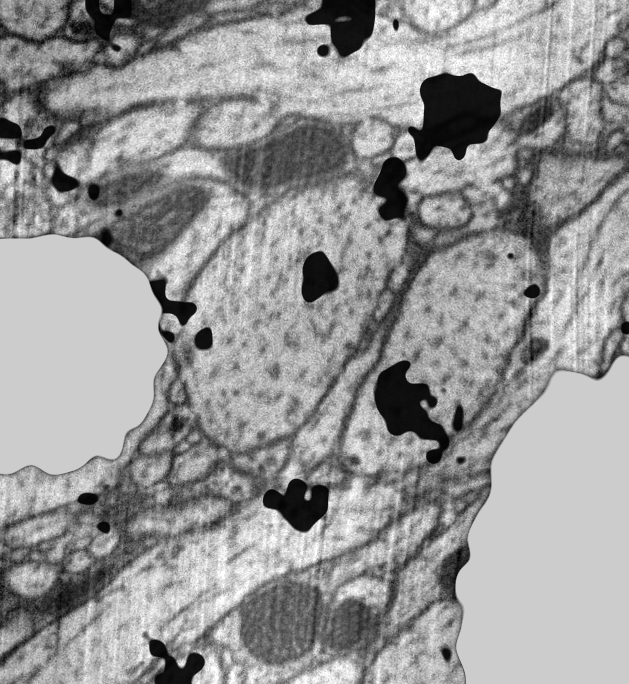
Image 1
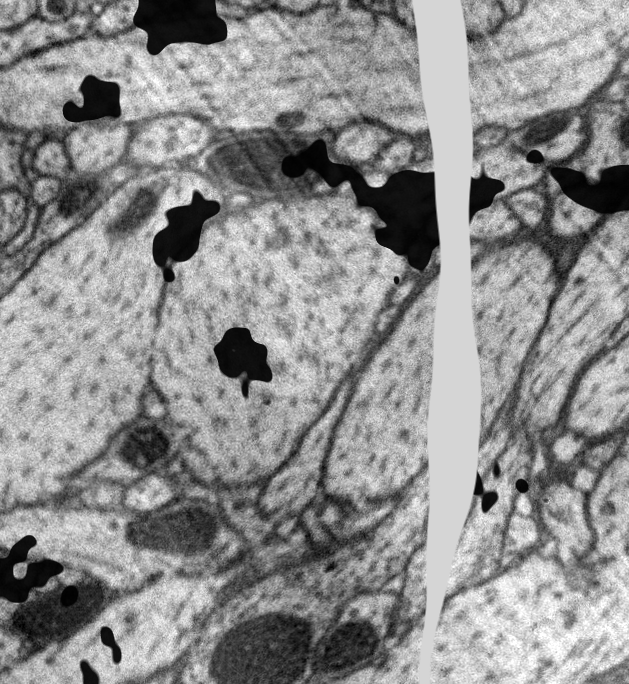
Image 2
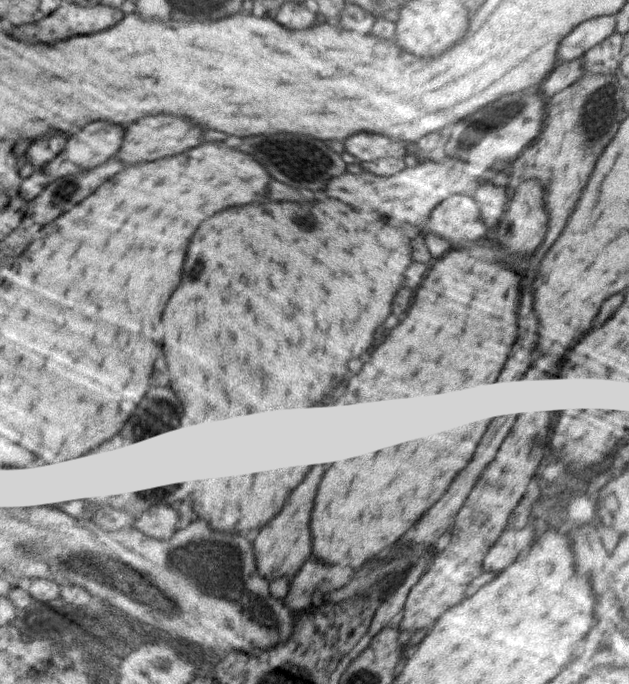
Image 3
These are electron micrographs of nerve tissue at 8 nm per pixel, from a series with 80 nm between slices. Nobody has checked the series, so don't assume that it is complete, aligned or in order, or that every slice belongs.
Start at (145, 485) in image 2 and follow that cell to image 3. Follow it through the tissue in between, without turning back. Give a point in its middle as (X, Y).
(159, 522)

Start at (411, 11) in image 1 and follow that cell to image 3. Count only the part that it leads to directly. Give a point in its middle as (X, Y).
(430, 24)

